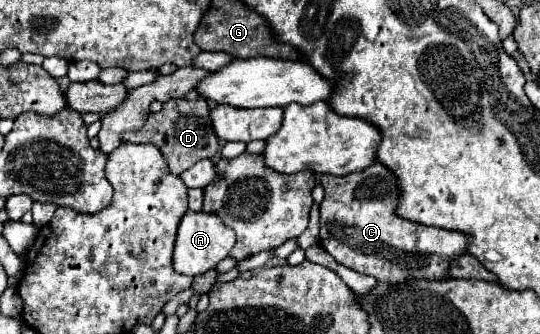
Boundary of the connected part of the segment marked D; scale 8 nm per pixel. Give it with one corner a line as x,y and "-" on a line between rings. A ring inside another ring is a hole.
170,99
170,101
162,103
162,109
158,113
148,115
144,129
140,129
136,133
122,135
122,141
154,143
162,151
162,155
168,163
168,169
174,175
180,175
182,171
190,169
200,159
214,157
220,149
220,139
216,137
214,127
210,125
210,107
204,99
198,99
198,101

